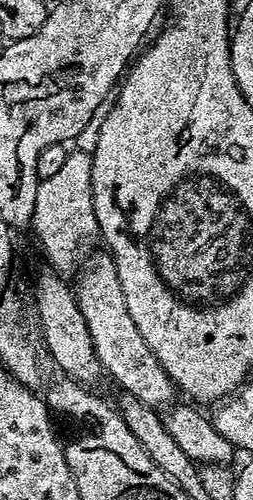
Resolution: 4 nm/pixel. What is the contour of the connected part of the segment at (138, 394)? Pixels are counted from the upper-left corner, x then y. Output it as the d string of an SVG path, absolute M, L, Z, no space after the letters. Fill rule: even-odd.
M102 250L85 259L86 256L77 268L78 280L73 280L72 286L80 313L84 313L88 333L92 333L92 345L96 349L96 357L100 357L103 372L109 378L111 375L125 394L136 397L144 405L162 409L173 404L176 399L174 382L168 373L164 373L164 365L156 361L152 349L148 349L148 341L140 337L140 329L136 329L132 313L128 313L128 301L124 301L124 289L120 289L114 258Z

